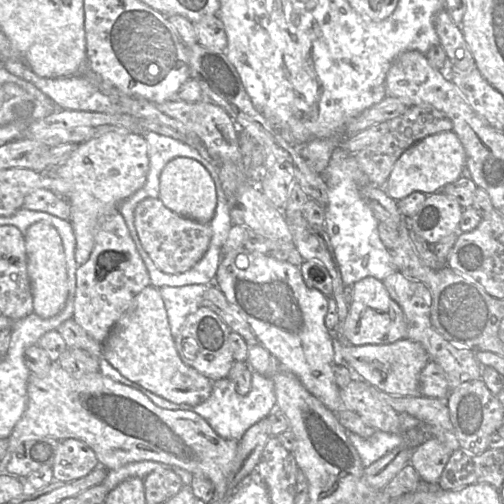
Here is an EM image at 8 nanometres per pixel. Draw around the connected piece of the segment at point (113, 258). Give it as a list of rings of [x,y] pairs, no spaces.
[[[119,211],[107,215],[98,223],[88,261],[77,268],[72,318],[91,338],[103,344],[135,296],[149,284],[145,264],[123,216]]]

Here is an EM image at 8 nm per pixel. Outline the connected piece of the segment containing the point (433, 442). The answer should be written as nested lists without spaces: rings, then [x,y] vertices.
[[[428,437],[412,453],[411,464],[422,481],[437,484],[452,452],[435,437]]]

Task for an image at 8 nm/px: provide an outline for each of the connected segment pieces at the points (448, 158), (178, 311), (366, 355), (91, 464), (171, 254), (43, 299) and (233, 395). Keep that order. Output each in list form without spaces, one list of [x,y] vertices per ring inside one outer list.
[[[453,131],[441,132],[425,137],[404,151],[383,188],[396,201],[416,191],[429,195],[458,180],[465,174],[465,169],[466,154],[458,136]]]
[[[209,285],[164,286],[158,288],[163,299],[171,334],[178,336],[187,317],[202,304],[202,297]]]
[[[408,337],[391,344],[382,345],[345,343],[342,347],[342,359],[355,372],[355,376],[383,392],[399,396],[420,395],[420,373],[430,361],[430,357],[423,346]]]
[[[73,438],[61,440],[52,465],[54,481],[77,480],[89,474],[98,465],[95,452],[86,443]]]
[[[146,198],[137,204],[134,224],[145,252],[159,270],[168,274],[180,274],[191,269],[207,252],[212,238],[209,223],[178,215],[159,198]]]
[[[36,222],[26,230],[24,240],[33,313],[43,319],[51,318],[63,309],[68,295],[67,269],[61,237],[52,225]]]
[[[101,357],[99,361],[99,372],[117,382],[139,390],[154,404],[161,408],[169,410],[188,410],[198,414],[206,420],[206,422],[219,436],[226,439],[236,440],[238,442],[251,426],[267,417],[276,409],[276,395],[272,379],[256,371],[253,371],[251,389],[246,395],[238,394],[234,384],[227,377],[225,377],[220,380],[213,381],[213,388],[210,397],[206,401],[196,406],[191,406],[188,404],[175,404],[143,388],[139,384],[121,375],[120,372],[103,357]]]

